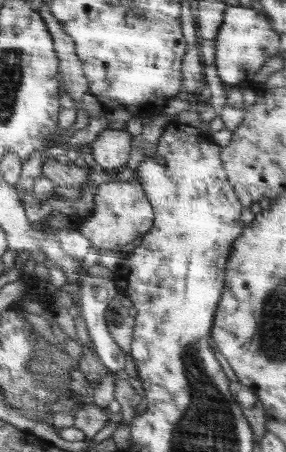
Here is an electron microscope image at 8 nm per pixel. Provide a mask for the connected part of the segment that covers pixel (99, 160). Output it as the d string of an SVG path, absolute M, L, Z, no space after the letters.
M127 128L104 130L90 144L97 170L121 172L132 158L133 136Z

